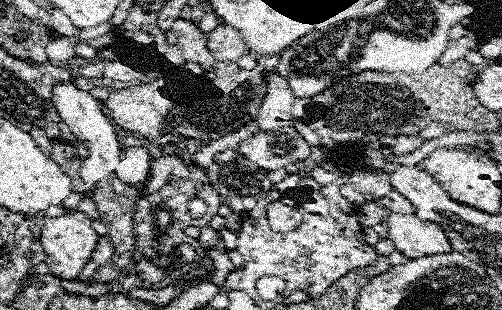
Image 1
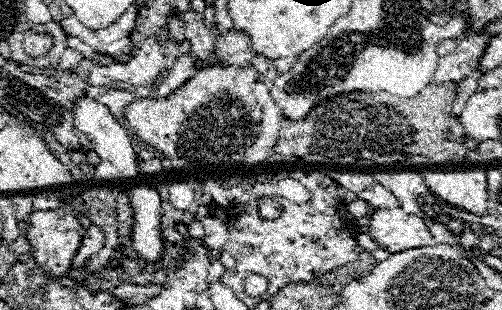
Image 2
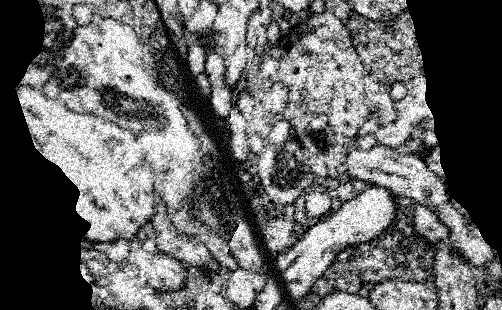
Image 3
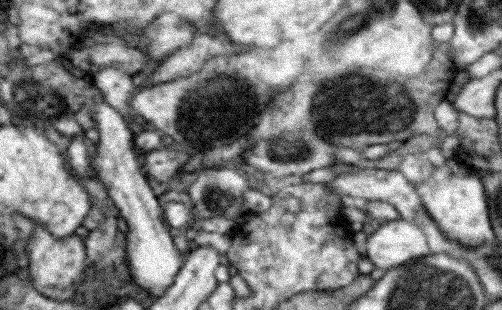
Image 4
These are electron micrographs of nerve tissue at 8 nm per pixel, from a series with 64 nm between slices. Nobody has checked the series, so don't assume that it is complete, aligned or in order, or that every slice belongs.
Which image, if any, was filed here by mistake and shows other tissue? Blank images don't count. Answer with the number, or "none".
none

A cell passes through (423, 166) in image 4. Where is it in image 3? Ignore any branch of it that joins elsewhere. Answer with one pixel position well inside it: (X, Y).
(200, 22)

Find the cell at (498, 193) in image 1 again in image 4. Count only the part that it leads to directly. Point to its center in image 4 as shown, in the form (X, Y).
(455, 197)

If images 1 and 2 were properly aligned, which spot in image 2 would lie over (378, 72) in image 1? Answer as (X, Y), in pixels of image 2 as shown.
(366, 97)

